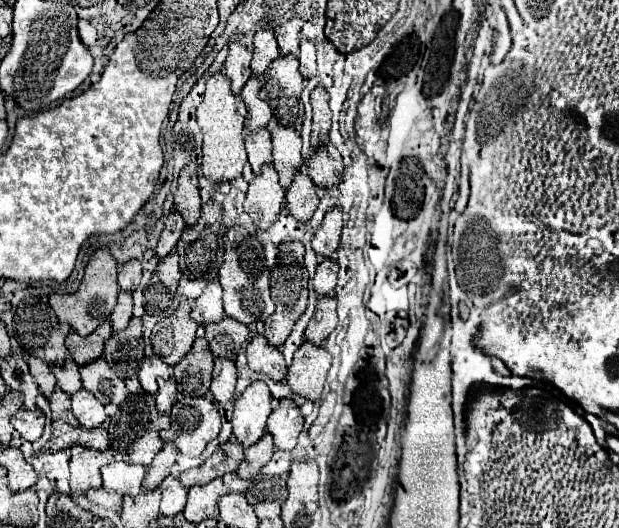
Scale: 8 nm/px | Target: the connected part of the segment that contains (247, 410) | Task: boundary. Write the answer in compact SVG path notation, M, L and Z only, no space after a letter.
M261 380L249 384L245 392L235 400L235 412L231 420L233 434L245 448L263 436L271 410L271 392Z

